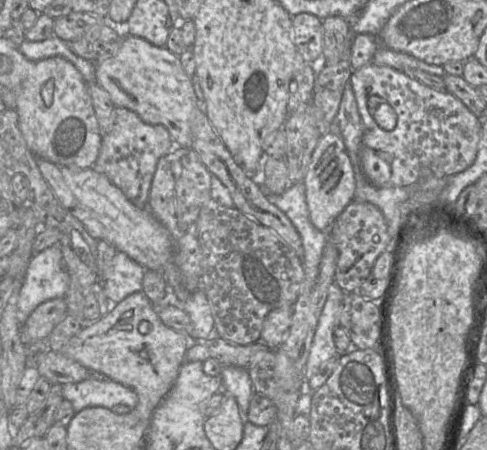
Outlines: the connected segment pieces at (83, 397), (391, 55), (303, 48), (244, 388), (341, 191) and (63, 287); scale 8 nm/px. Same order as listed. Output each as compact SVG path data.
M91 375L90 378L79 383L62 384L61 392L64 400L67 400L72 404L75 413L88 407L104 407L112 409L119 404L129 406L133 409L138 404L138 395L133 389L102 375Z
M381 45L374 54L372 62L380 66L389 66L404 73L420 69L439 77L443 77L446 74L442 66L427 64L414 56L393 51Z
M300 13L292 16L292 38L306 63L323 55L322 20L315 15Z
M222 366L220 372L222 390L232 395L239 407L243 424L248 421L248 408L254 393L252 383L245 368L238 366Z
M328 131L320 138L313 151L303 182L311 223L316 229L329 232L335 219L354 200L354 170L341 137Z
M58 245L35 253L27 265L18 296L20 326L39 304L53 298L65 298L69 282L70 274Z

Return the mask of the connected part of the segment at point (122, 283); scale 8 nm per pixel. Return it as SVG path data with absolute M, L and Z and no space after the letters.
M117 251L101 276L105 296L119 303L130 294L142 291L145 270L126 253Z

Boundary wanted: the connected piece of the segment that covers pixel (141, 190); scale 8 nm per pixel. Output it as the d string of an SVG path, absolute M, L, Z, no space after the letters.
M115 108L115 119L108 133L102 136L101 147L96 162L92 166L97 172L104 174L117 186L126 198L139 208L147 208L152 179L159 159L176 144L172 141L168 130L159 124L151 125L143 122L134 112L123 108Z

